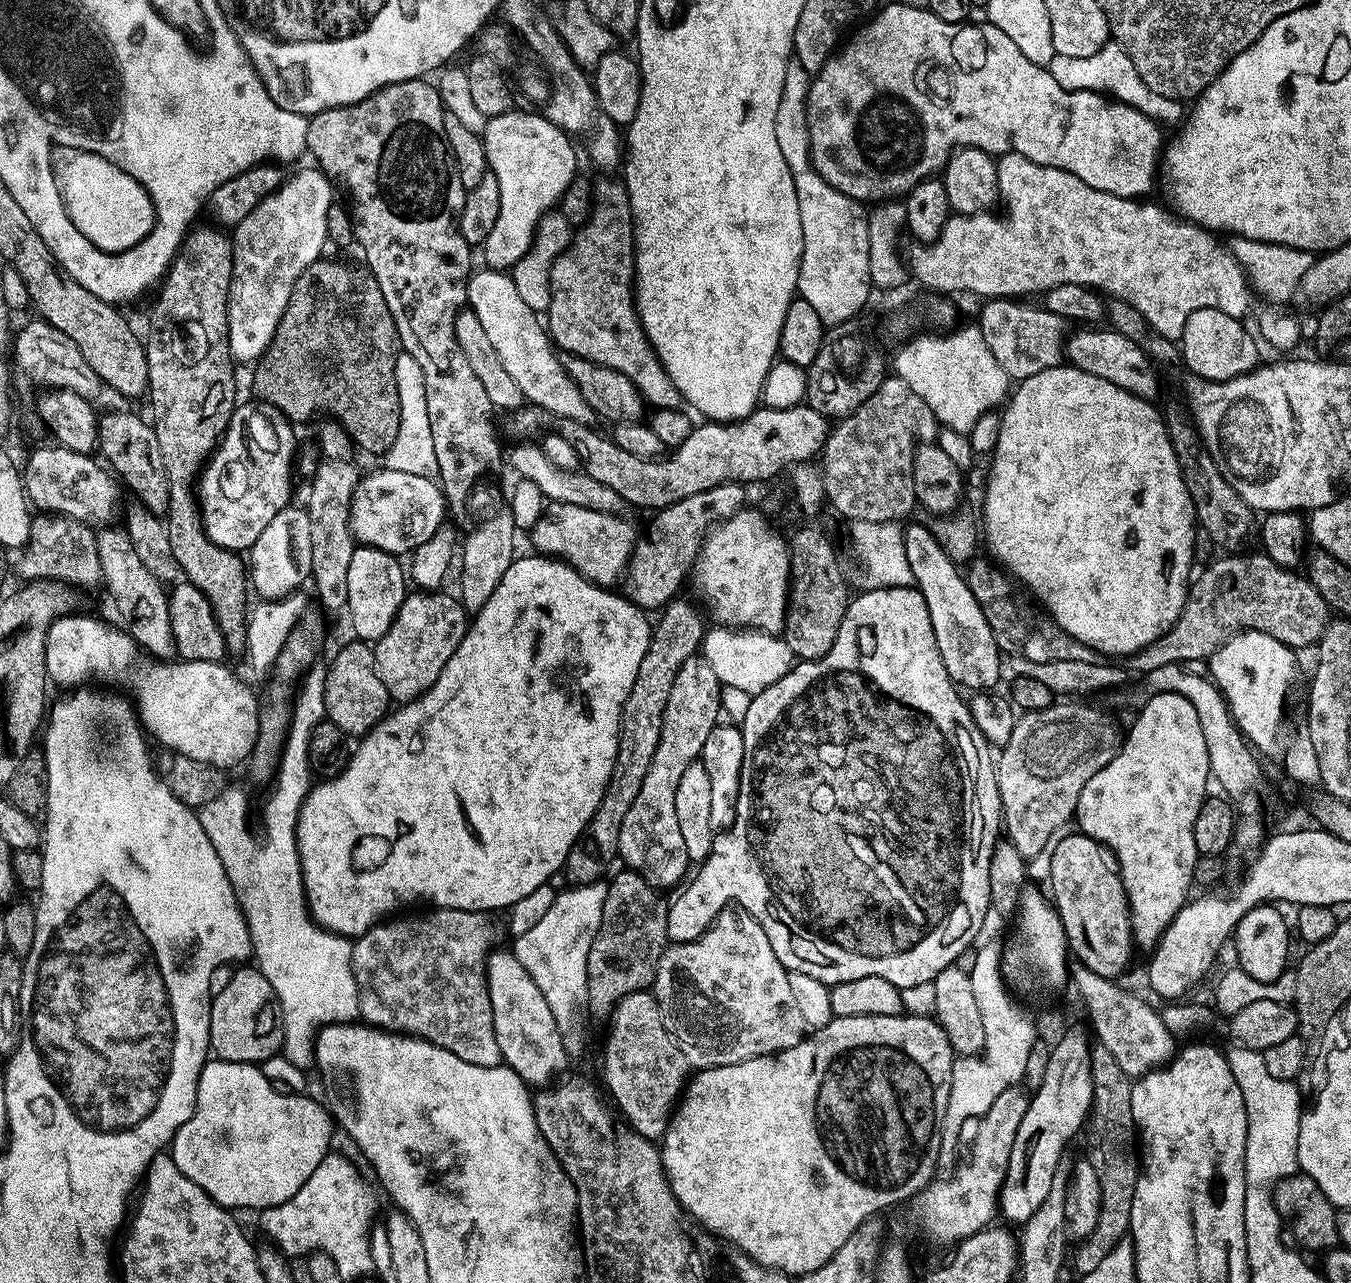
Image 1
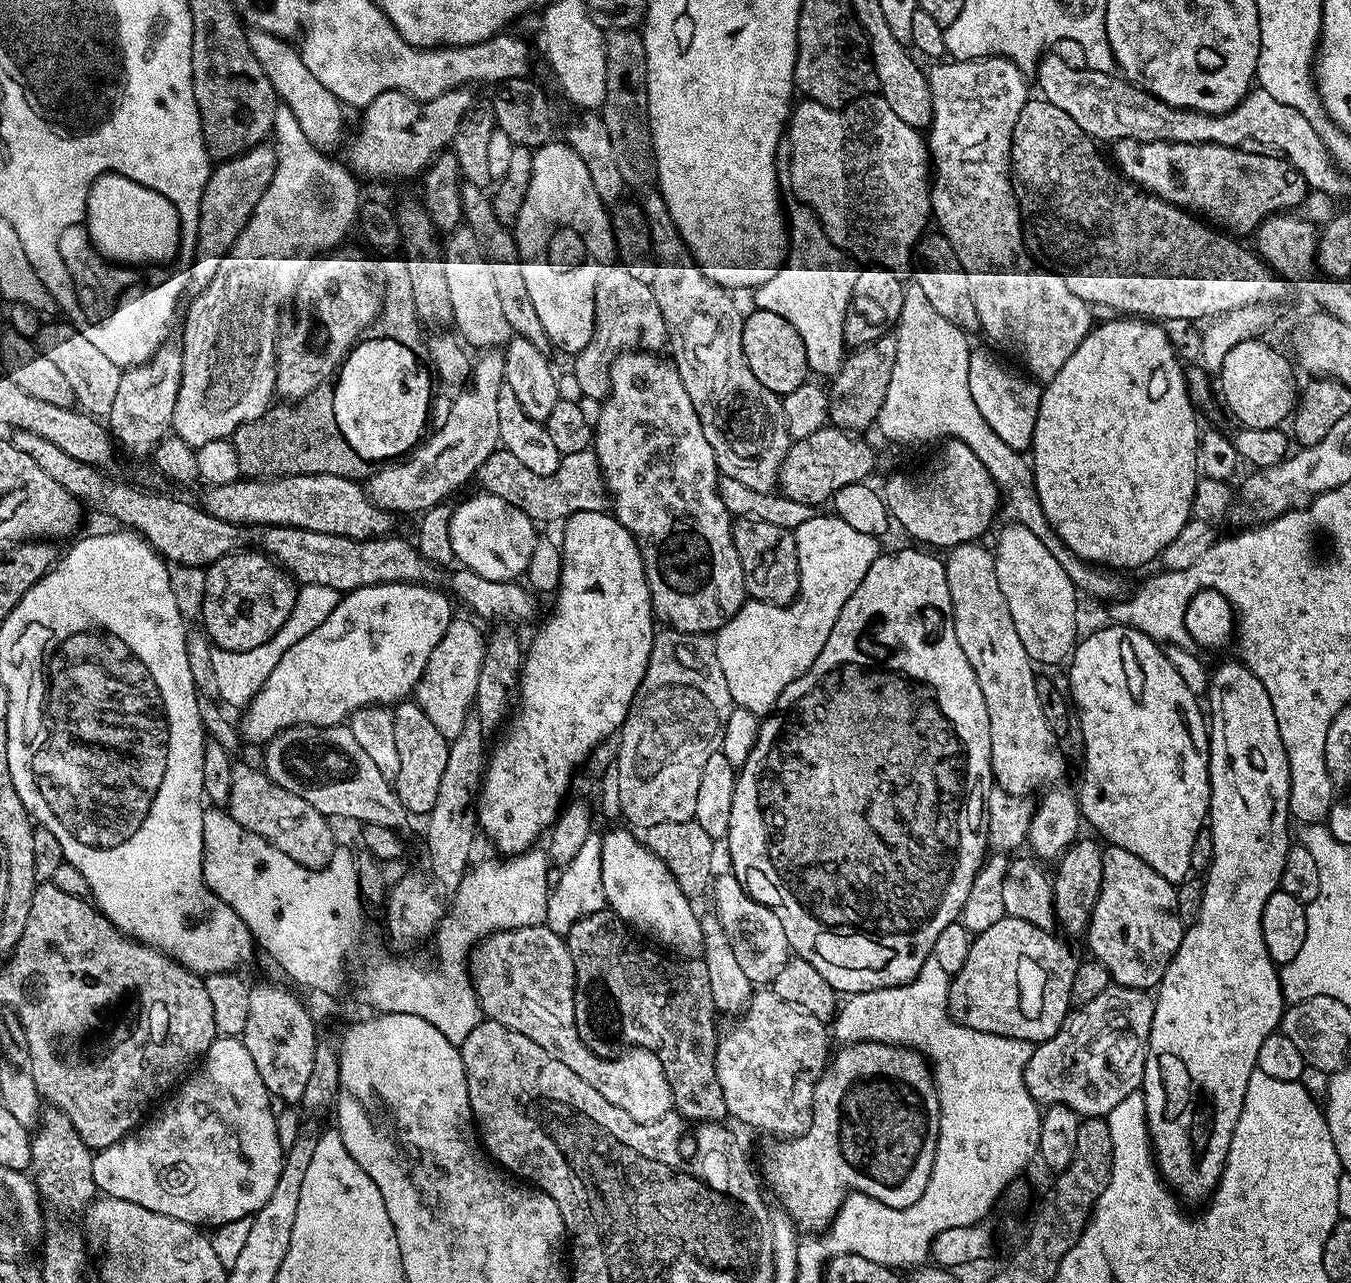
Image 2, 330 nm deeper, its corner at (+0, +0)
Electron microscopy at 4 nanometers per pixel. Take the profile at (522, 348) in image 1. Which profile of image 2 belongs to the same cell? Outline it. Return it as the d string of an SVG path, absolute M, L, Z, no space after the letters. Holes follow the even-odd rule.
M461 226L447 237L443 250L446 287L450 290L452 307L451 323L455 331L465 345L476 347L476 350L499 349L506 345L514 333L510 322L506 322L506 314L502 314L490 262L478 246L478 238L474 238L467 226Z

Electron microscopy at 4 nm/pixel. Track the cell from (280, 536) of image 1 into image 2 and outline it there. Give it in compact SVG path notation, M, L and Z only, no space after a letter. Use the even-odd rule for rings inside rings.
M483 349L473 361L468 385L453 397L445 426L436 428L403 460L385 465L369 477L368 493L385 512L423 513L443 503L448 494L475 477L475 472L500 444L498 391L505 385L505 358L501 349Z

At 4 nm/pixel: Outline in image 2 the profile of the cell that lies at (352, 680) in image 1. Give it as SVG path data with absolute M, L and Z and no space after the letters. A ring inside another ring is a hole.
M401 702L395 705L394 739L398 745L398 774L394 781L394 789L398 798L410 814L427 814L432 811L434 802L438 802L438 786L442 783L442 774L446 771L446 758L450 741L442 738L434 727L434 722L422 714L422 710L414 702Z

